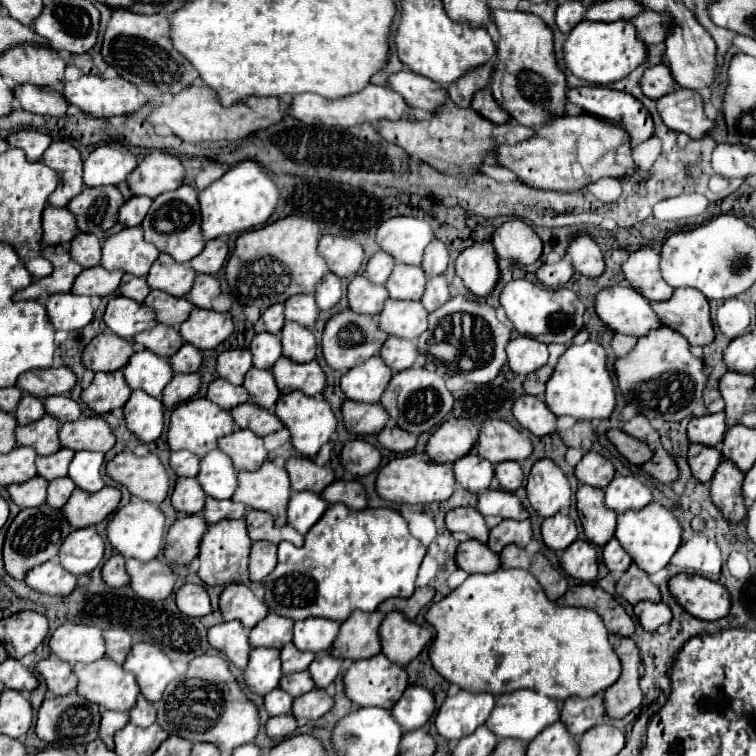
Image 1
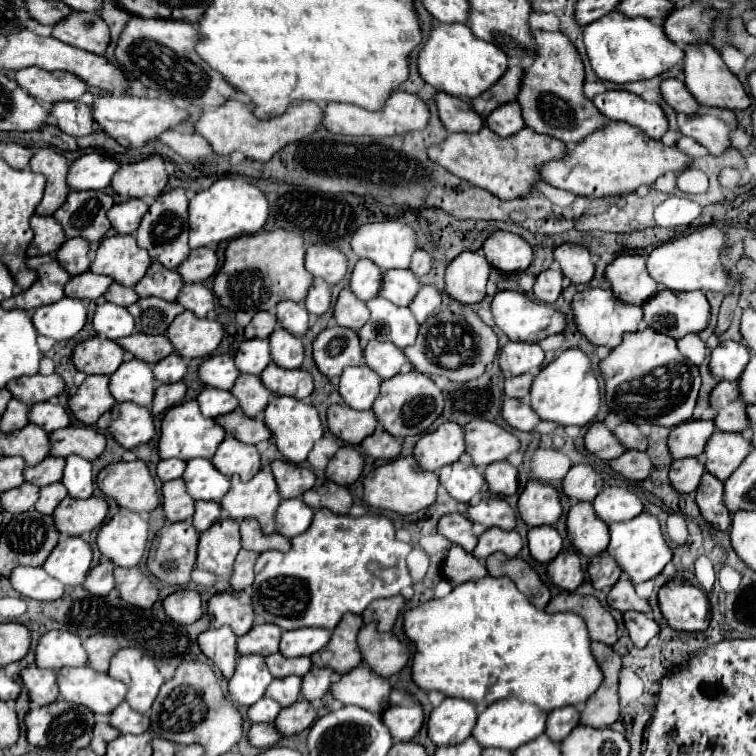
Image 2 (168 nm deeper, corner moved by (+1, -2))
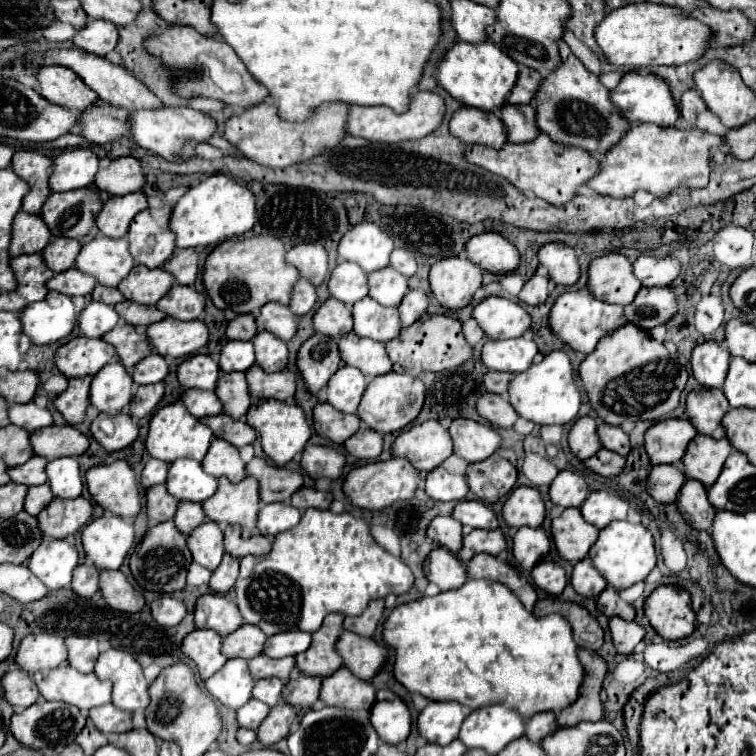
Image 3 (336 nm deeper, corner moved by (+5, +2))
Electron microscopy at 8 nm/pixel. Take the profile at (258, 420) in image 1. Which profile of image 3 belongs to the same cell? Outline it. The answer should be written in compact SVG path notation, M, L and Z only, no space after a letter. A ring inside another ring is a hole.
M221 413L221 415L215 415L215 417L205 417L201 421L207 427L211 427L215 437L221 437L235 447L249 445L257 437L257 431L253 427L249 427L249 423L245 423L243 419L233 419L227 413Z

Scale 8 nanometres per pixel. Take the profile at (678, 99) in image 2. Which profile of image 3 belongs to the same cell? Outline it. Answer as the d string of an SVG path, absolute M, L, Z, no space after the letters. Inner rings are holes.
M689 89L681 95L681 117L687 123L693 123L701 111L705 111L705 103L701 101L701 95L697 95L697 89Z

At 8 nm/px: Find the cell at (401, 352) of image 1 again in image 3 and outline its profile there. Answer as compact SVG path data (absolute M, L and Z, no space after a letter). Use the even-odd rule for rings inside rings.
M349 333L339 339L339 347L341 347L341 359L347 365L361 369L365 377L369 379L377 375L385 375L393 369L393 363L383 343L377 343L373 339L363 339L363 337L357 337L355 333Z

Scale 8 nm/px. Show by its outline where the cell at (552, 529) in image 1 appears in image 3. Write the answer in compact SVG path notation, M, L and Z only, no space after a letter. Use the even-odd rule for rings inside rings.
M521 527L513 537L513 555L525 571L531 571L551 549L551 541L541 527Z

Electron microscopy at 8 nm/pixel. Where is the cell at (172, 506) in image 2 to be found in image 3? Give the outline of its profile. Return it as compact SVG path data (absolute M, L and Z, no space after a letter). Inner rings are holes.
M153 485L151 489L147 489L147 517L149 517L149 525L157 525L161 521L169 521L175 517L179 507L179 501L169 495L167 485Z

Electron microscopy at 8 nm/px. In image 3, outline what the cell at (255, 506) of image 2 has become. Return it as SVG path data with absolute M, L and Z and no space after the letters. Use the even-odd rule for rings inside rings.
M219 477L219 487L213 497L203 503L205 515L219 525L241 525L243 535L251 537L257 529L257 515L261 509L259 481L255 477L245 477L239 483L231 483Z

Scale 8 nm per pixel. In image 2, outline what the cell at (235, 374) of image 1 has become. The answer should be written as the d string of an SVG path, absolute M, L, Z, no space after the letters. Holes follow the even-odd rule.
M215 355L201 363L199 379L201 383L217 389L231 389L235 379L239 377L239 369L235 367L233 357L229 355Z

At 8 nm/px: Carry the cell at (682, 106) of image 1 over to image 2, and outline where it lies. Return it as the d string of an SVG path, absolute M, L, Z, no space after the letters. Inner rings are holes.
M699 107L699 113L695 115L679 113L677 121L681 133L707 147L711 155L721 155L727 151L731 147L731 131L739 127L733 111L715 107Z

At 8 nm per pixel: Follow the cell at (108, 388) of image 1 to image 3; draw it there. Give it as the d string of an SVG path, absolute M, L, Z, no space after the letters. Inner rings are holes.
M89 375L71 377L69 387L55 399L55 407L61 411L61 415L69 425L79 425L85 421L85 413L91 405L91 399L89 399L91 379L93 377Z

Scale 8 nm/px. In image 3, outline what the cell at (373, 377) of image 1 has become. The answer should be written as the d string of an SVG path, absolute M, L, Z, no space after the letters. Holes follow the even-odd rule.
M343 365L329 379L327 401L343 413L355 413L365 389L367 389L367 377L357 367Z

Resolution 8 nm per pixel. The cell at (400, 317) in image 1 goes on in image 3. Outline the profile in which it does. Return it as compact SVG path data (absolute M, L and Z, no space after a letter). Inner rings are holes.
M365 297L353 305L355 333L361 337L377 339L381 343L389 343L399 337L403 325L399 319L397 307L385 307L371 297Z

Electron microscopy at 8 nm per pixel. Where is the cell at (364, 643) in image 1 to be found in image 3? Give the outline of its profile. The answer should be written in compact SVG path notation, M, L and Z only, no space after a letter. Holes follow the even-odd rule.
M331 613L325 617L321 629L313 633L313 643L309 651L303 651L295 657L301 673L329 677L343 665L343 659L335 649L335 643L343 633L343 619L343 613Z

